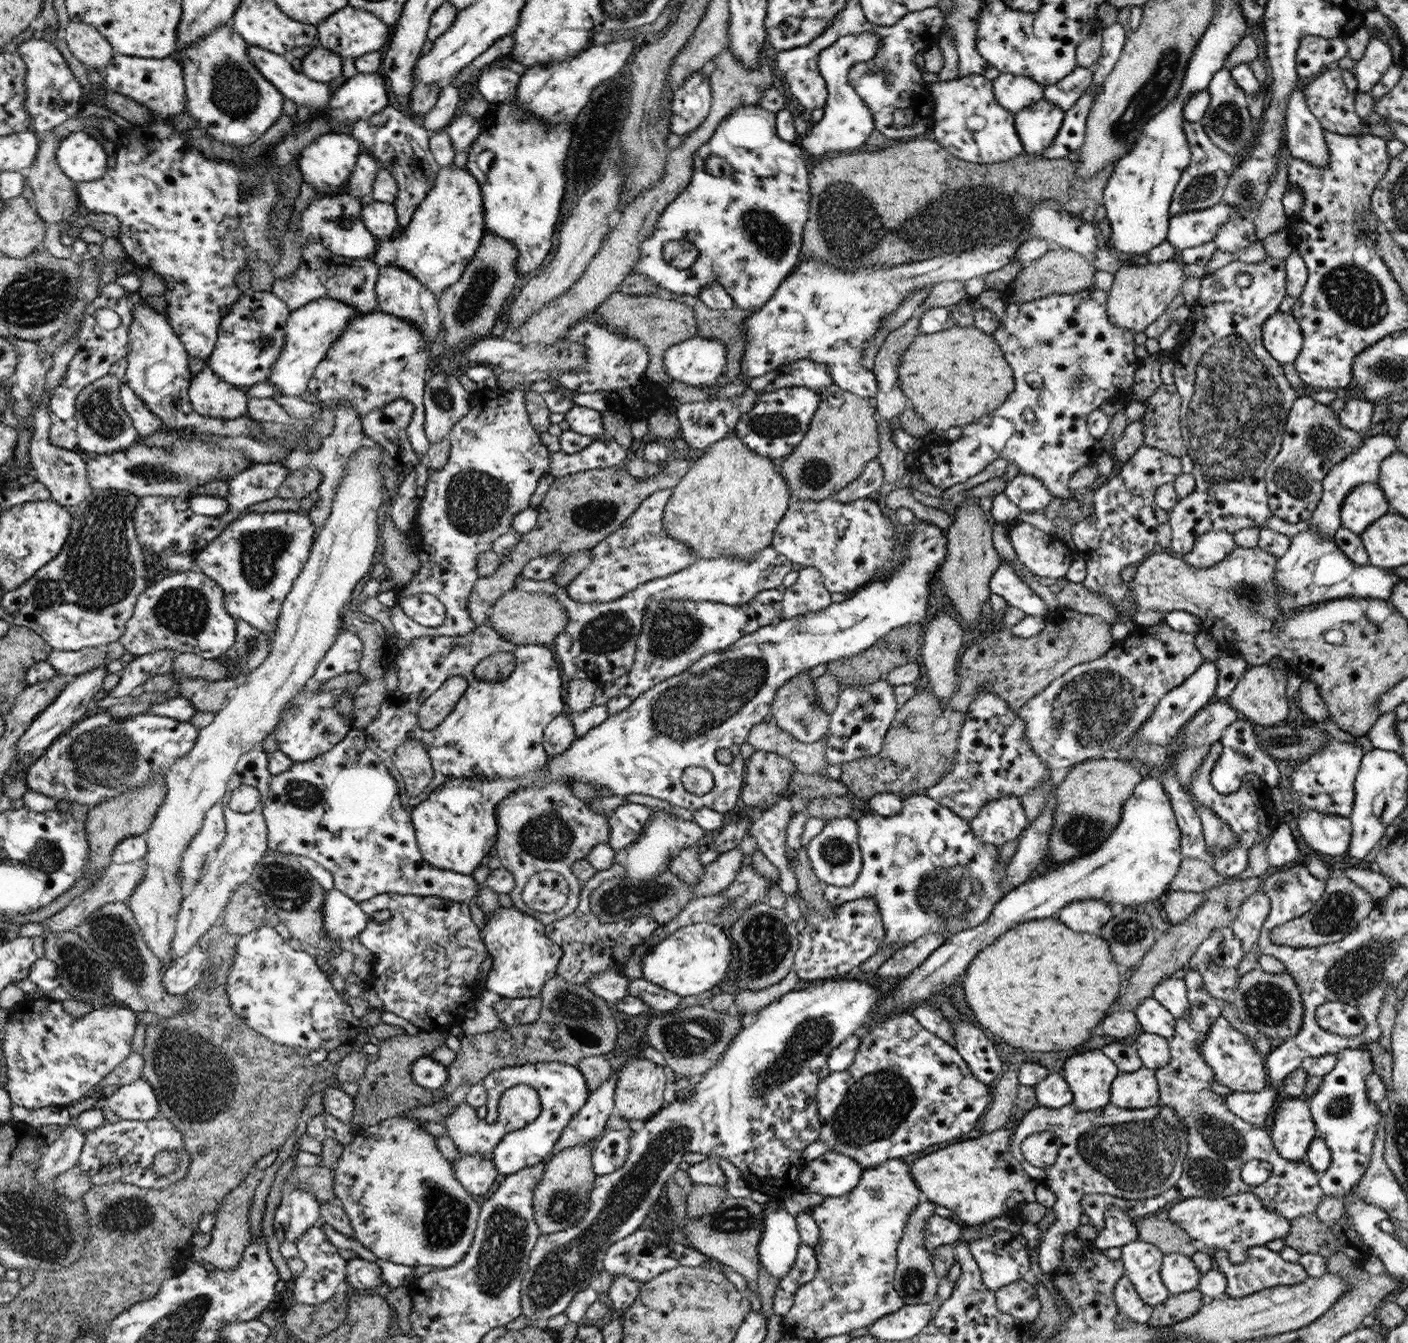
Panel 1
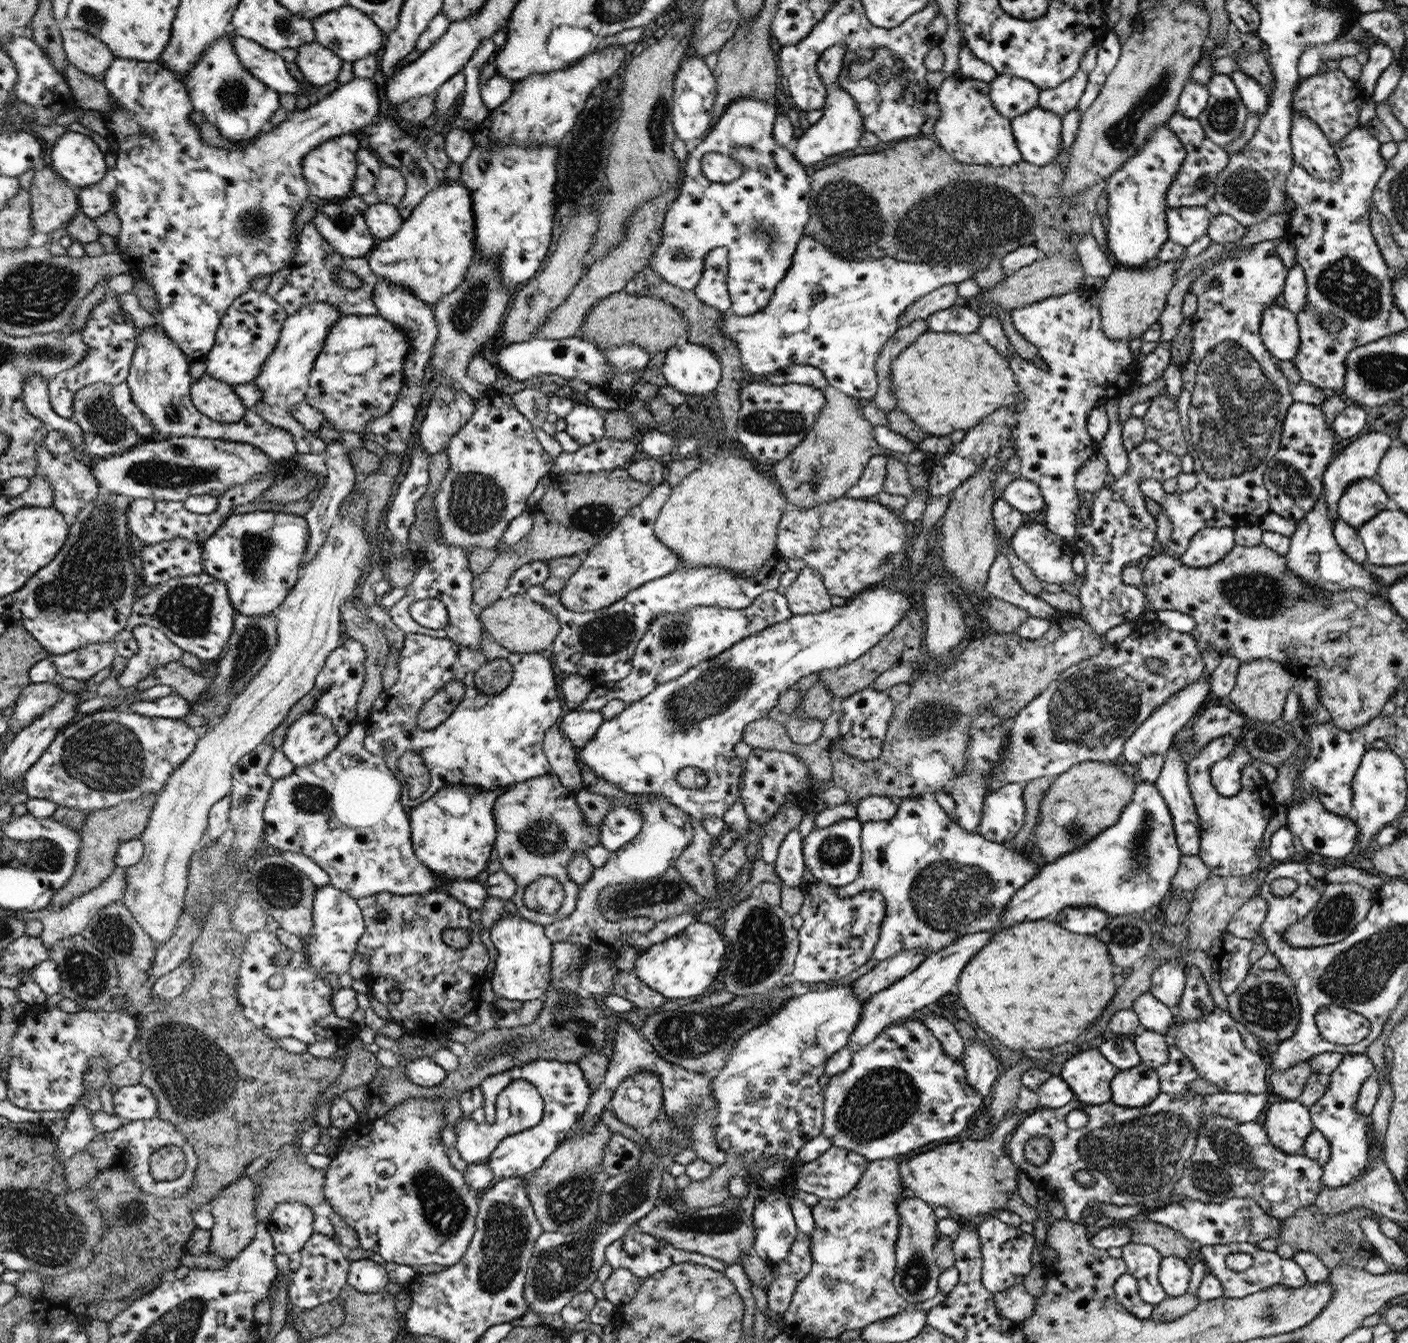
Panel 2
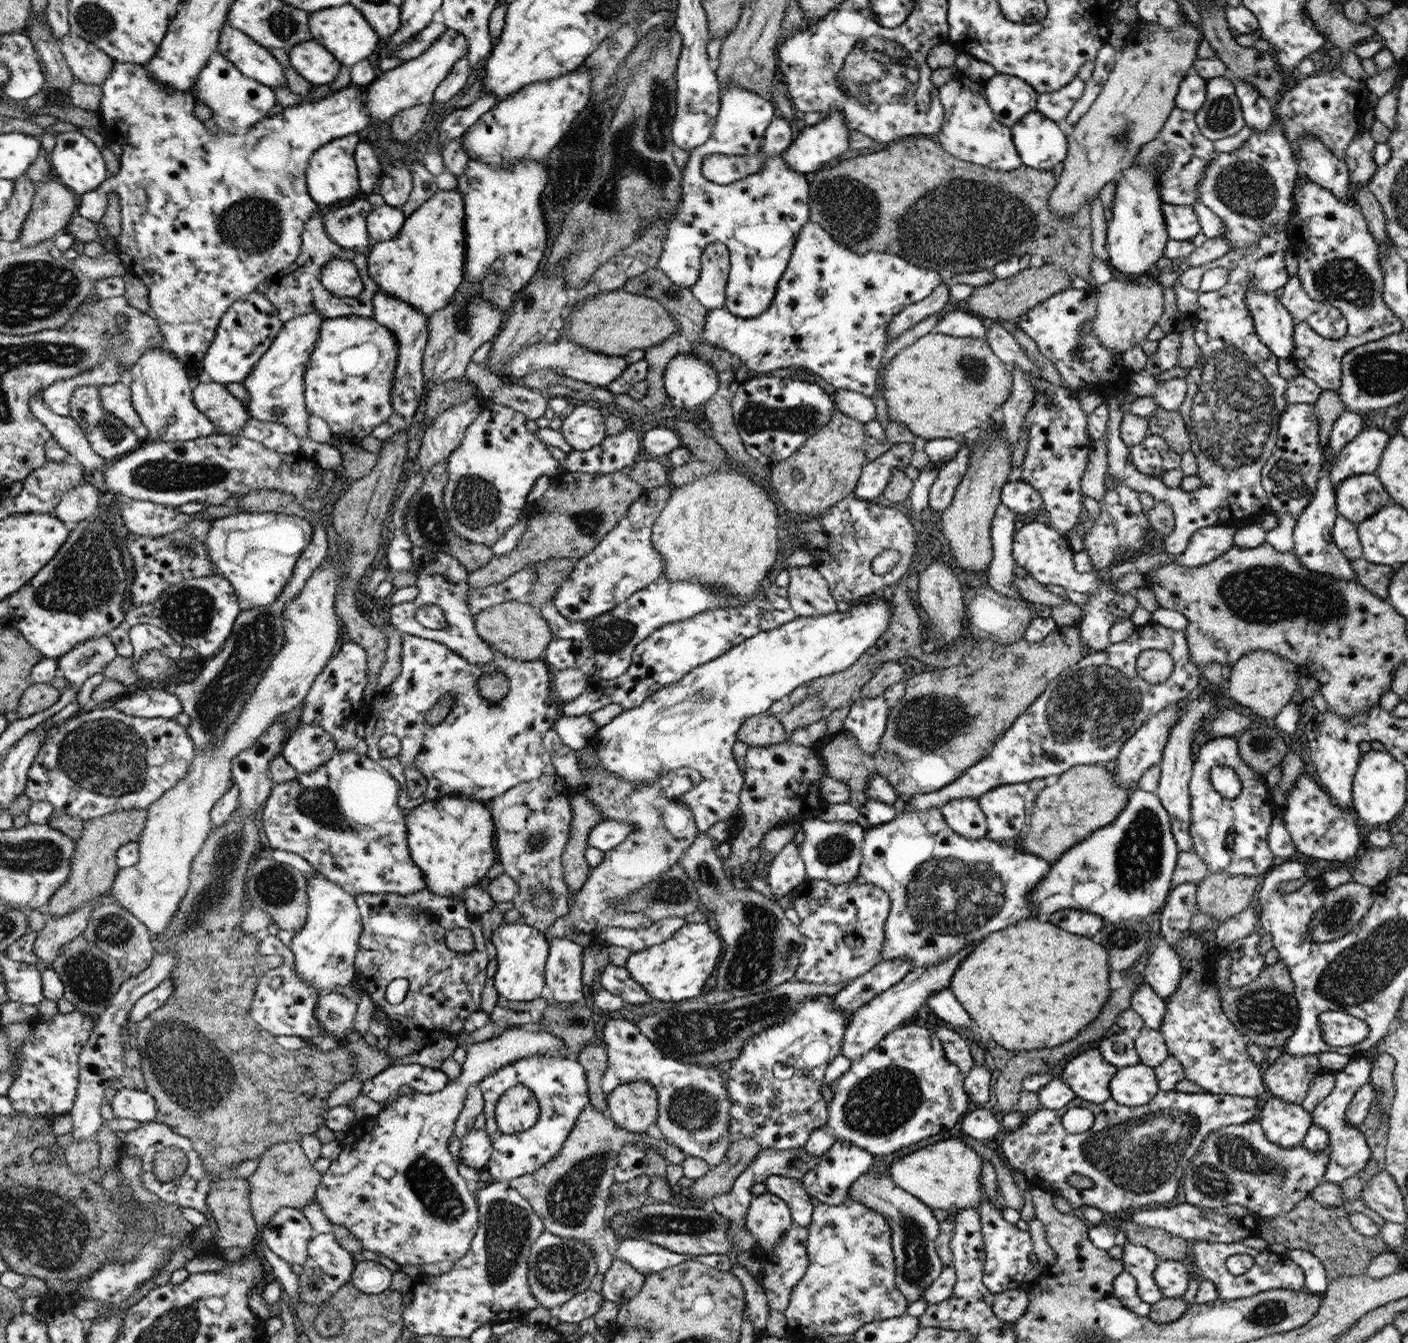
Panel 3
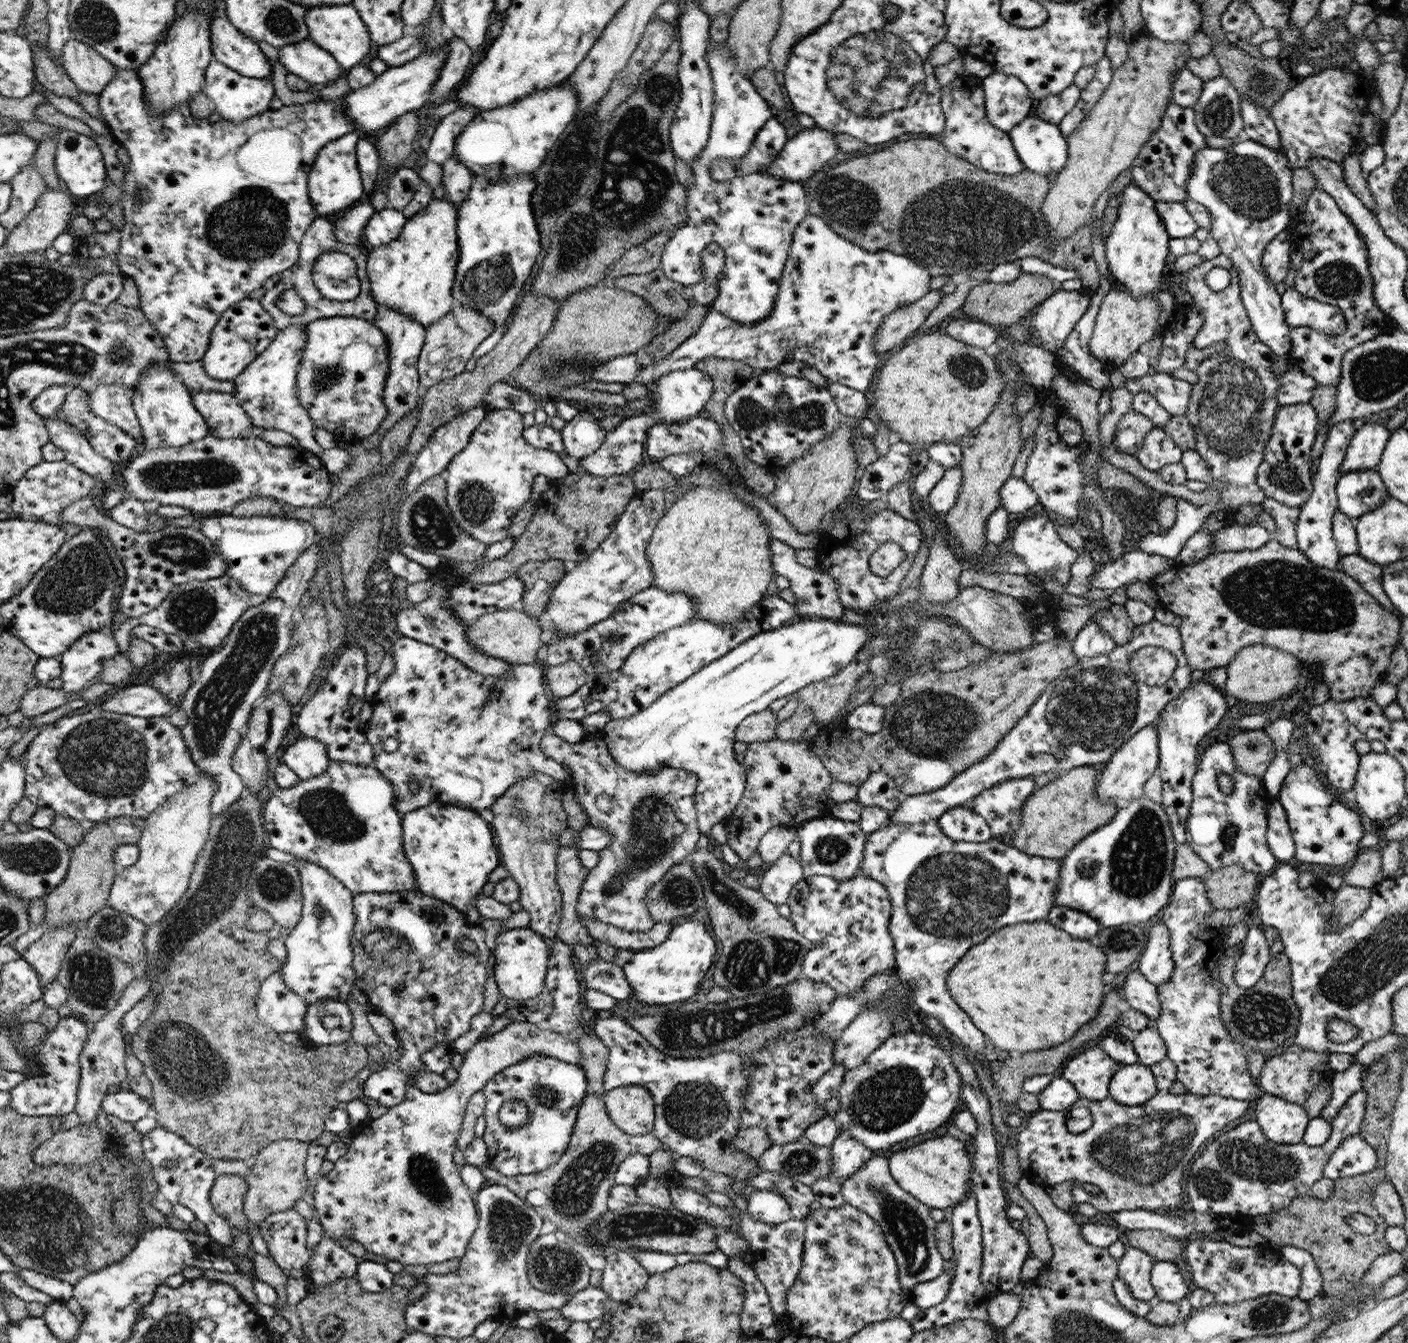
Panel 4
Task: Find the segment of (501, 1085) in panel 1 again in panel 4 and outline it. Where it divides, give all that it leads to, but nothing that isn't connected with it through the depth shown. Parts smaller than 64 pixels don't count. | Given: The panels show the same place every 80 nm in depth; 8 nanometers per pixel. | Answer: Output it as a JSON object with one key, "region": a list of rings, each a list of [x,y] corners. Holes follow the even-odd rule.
{"region":[[[535,1054],[492,1077],[482,1093],[485,1097],[483,1117],[487,1122],[483,1141],[490,1150],[490,1165],[500,1176],[519,1177],[556,1165],[571,1144],[580,1106],[591,1092],[582,1066],[549,1054]],[[512,1099],[522,1101],[530,1111],[530,1118],[518,1128],[506,1127],[498,1118],[504,1103]]]}

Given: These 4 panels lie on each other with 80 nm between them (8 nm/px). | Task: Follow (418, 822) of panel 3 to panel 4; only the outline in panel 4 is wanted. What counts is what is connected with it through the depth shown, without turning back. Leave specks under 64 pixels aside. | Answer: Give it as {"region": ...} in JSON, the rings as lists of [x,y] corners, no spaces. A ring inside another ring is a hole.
{"region":[[[433,803],[408,812],[403,818],[403,840],[415,869],[417,889],[455,906],[470,923],[480,918],[476,896],[498,866],[494,836],[482,817],[475,810]]]}

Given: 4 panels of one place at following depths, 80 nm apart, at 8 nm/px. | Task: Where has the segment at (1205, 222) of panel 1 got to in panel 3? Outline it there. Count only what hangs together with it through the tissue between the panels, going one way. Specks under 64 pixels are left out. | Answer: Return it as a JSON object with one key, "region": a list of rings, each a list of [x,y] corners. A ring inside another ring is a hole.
{"region":[[[1164,203],[1162,213],[1170,239],[1192,240],[1197,234],[1201,233],[1199,219],[1196,217],[1192,205],[1172,206]]]}

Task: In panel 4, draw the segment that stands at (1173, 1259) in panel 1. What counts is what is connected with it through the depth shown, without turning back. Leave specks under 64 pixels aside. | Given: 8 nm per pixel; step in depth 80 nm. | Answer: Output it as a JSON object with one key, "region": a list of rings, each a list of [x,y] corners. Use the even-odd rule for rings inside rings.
{"region":[[[1155,1261],[1151,1270],[1151,1283],[1155,1290],[1156,1300],[1180,1302],[1191,1291],[1192,1286],[1186,1283],[1176,1261]]]}

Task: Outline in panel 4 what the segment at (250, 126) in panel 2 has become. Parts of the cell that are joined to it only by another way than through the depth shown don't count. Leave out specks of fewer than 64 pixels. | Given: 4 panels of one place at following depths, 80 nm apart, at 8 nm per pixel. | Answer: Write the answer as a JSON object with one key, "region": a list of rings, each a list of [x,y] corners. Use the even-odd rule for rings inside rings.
{"region":[[[214,59],[208,65],[202,92],[214,102],[215,112],[219,114],[220,121],[226,120],[235,125],[270,110],[270,102],[275,96],[275,86],[271,80],[247,78],[245,75],[240,75],[238,71]]]}

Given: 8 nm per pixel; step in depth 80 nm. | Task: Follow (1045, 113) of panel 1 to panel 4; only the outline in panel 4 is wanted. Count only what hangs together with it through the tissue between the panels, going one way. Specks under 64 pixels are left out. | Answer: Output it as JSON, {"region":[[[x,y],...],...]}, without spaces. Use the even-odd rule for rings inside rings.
{"region":[[[1027,117],[1008,135],[1020,162],[1030,172],[1053,177],[1067,161],[1067,140],[1062,137],[1059,125]]]}

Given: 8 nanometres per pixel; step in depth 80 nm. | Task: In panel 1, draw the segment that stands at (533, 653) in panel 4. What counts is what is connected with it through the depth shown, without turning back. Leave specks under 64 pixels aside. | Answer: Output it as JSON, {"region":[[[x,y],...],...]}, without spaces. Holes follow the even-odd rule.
{"region":[[[514,588],[492,606],[488,626],[495,628],[504,639],[510,640],[516,646],[550,645],[567,629],[569,617],[564,604],[555,596],[546,593],[528,593],[520,588]]]}

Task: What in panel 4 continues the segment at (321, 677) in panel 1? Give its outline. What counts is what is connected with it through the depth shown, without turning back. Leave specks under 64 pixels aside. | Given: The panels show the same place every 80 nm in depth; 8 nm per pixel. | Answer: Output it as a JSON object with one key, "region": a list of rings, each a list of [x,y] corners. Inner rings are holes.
{"region":[[[348,647],[339,660],[320,679],[295,712],[293,731],[313,736],[327,746],[328,758],[352,764],[374,764],[373,746],[361,727],[361,709],[364,707],[366,679],[369,676],[364,649]]]}

